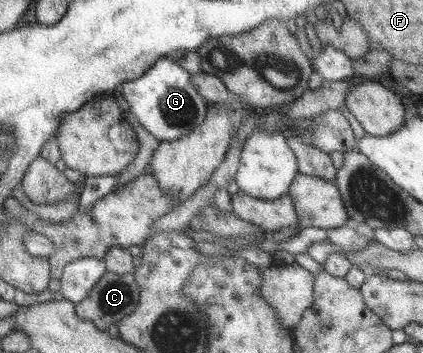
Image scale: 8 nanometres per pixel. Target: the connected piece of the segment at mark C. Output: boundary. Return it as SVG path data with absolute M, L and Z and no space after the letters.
M106 271L97 285L89 292L89 295L76 304L76 314L82 320L91 320L101 330L107 330L109 325L117 324L121 319L133 314L139 303L140 284L137 283L133 271L123 275Z

